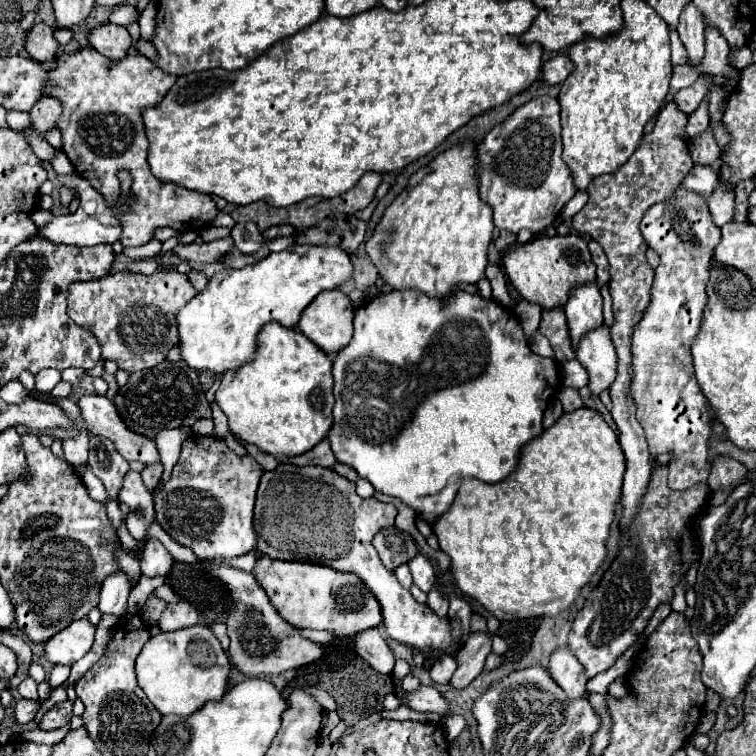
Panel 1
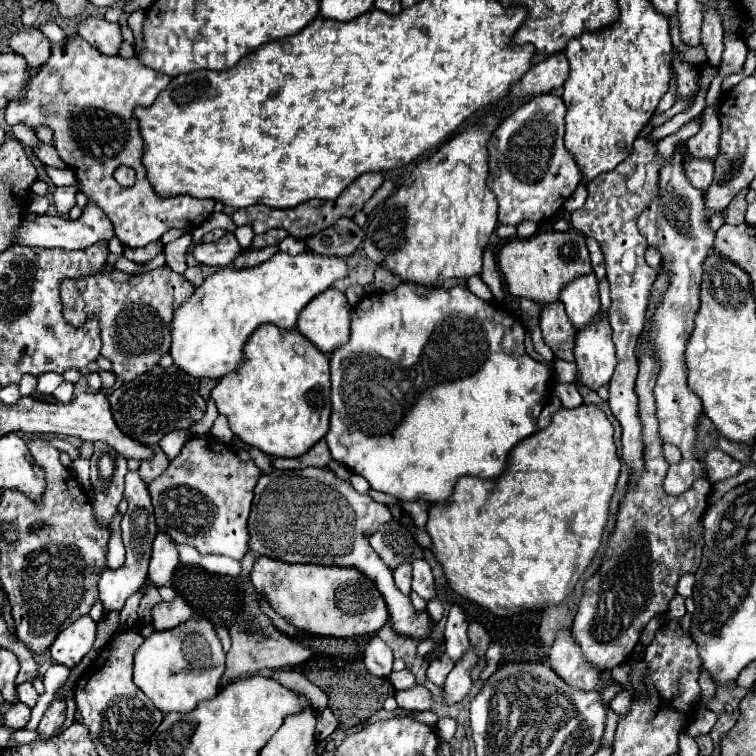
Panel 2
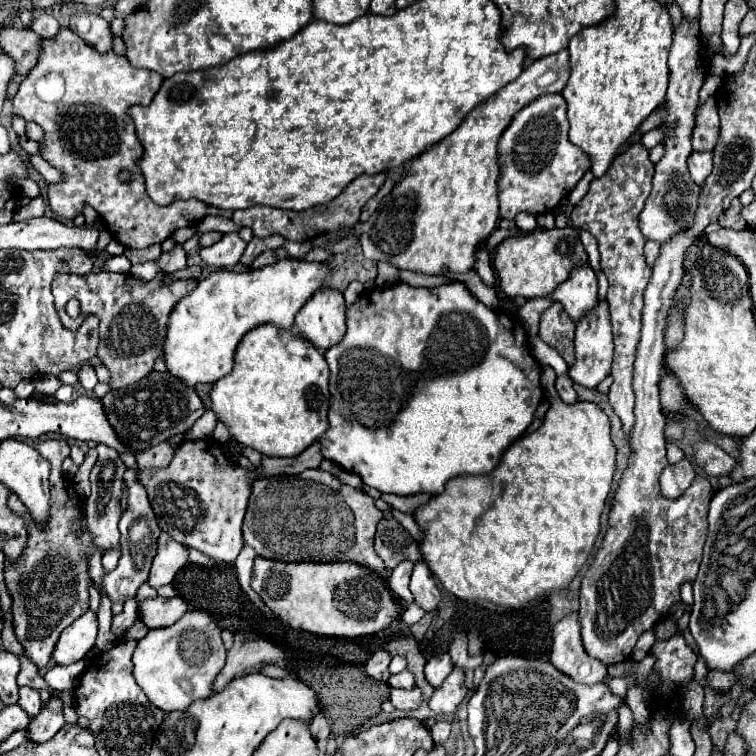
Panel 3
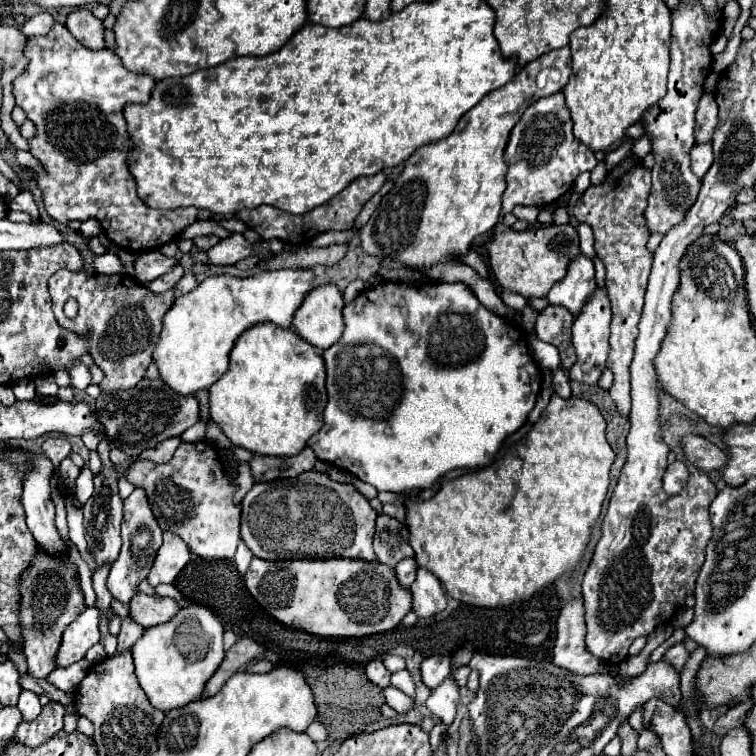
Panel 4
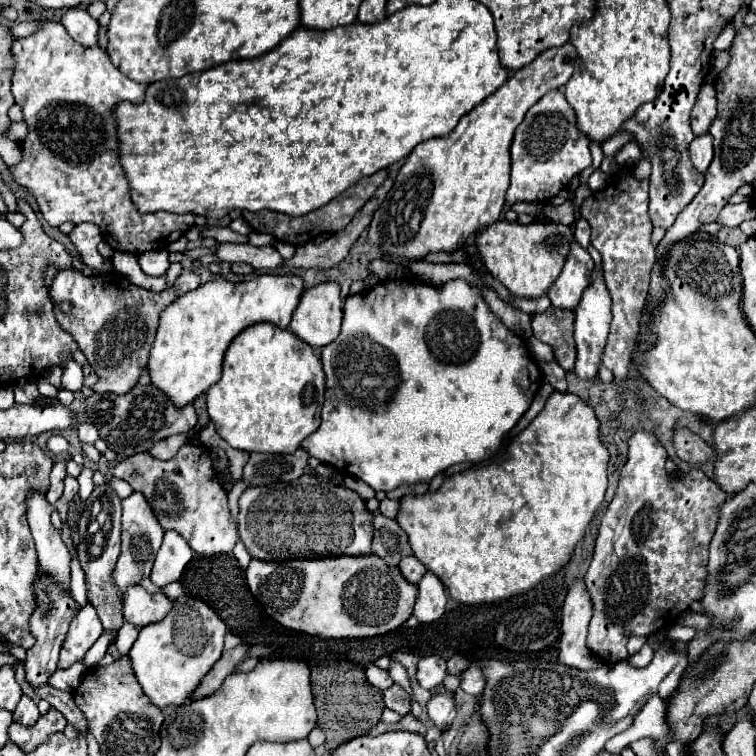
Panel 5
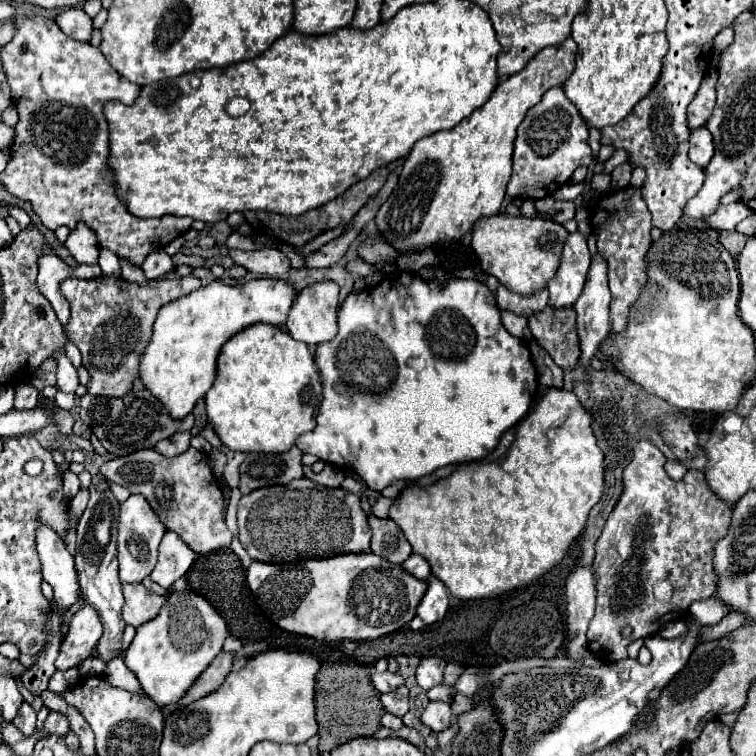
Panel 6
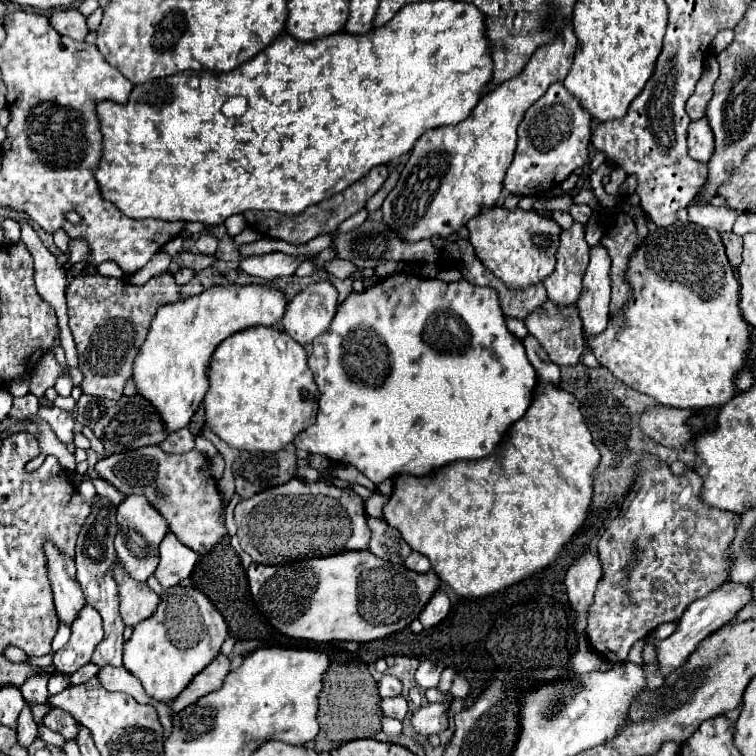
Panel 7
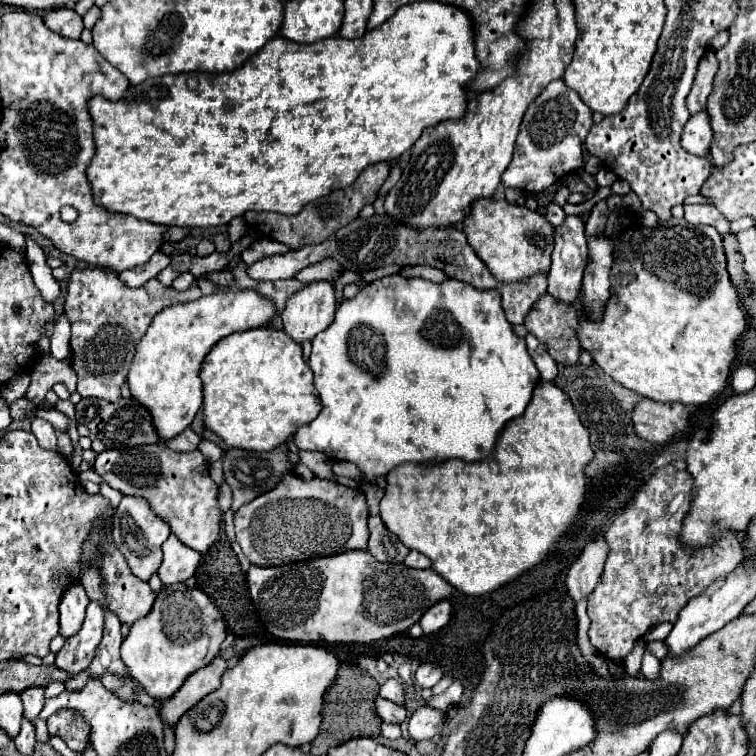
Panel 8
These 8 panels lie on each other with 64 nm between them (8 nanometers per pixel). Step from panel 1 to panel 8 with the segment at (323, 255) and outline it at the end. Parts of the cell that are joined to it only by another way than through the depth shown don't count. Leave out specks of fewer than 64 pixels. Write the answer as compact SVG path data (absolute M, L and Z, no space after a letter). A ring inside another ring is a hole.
M238 290L238 292L214 292L196 302L170 306L154 316L148 332L142 336L142 340L136 346L136 354L130 364L130 372L128 372L128 386L130 386L132 398L138 400L154 418L154 430L160 432L160 440L172 440L174 436L178 436L182 430L186 430L190 426L196 412L200 410L202 380L200 380L198 372L200 372L202 360L210 352L210 348L232 332L266 326L274 318L274 312L276 312L274 304L270 304L270 300L258 296L254 290Z

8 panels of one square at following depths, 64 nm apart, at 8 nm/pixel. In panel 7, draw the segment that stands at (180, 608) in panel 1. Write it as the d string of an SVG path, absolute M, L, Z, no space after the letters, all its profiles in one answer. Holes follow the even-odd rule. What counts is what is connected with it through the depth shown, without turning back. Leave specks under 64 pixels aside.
M114 562L114 578L118 580L118 598L120 598L120 616L124 624L136 626L138 622L152 616L160 598L154 594L146 582L138 582L126 576L122 562Z

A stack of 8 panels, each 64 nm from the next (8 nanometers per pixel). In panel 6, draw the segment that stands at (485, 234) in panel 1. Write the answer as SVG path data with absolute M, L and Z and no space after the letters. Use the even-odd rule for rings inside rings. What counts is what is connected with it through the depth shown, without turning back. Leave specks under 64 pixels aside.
M568 36L560 46L546 46L518 74L504 78L496 86L492 96L486 100L486 104L476 108L470 114L470 118L464 118L456 128L436 132L428 138L418 140L402 166L398 186L394 188L390 198L380 206L376 214L378 232L398 250L434 248L440 244L448 244L452 238L460 238L462 234L470 232L476 220L498 214L504 202L506 184L512 174L512 152L514 152L516 128L524 120L528 108L538 104L548 88L562 86L566 82L566 78L574 70L574 62L576 62L576 42L572 40L572 36Z

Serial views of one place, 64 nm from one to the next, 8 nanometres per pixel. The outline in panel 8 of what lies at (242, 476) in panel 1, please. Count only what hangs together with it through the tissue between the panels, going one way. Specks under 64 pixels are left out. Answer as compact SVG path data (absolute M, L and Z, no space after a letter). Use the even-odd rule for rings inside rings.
M164 442L146 444L138 448L112 448L96 456L94 470L114 490L126 496L144 498L158 518L170 524L172 534L192 550L206 554L218 540L222 526L222 512L218 510L218 486L208 474L208 462L200 450L174 452Z

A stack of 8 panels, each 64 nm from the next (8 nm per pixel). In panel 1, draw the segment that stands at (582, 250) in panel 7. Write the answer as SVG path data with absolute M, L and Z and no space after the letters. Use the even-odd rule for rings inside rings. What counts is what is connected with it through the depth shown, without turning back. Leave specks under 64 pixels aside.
M596 282L574 286L570 290L568 302L564 304L564 312L568 318L572 344L576 348L578 340L586 332L602 326L602 296Z

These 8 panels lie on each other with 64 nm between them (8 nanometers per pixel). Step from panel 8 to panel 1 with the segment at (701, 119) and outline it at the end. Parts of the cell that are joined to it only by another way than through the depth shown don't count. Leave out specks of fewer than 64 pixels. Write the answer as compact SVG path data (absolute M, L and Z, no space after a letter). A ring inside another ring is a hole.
M692 166L682 184L702 196L710 196L710 192L714 192L714 188L718 186L718 174L712 166Z

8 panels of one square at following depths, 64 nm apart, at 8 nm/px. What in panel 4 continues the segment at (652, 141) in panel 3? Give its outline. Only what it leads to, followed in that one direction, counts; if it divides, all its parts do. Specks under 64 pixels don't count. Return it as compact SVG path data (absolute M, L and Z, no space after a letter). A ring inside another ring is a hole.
M643 135L636 140L634 144L635 149L631 149L631 153L636 155L639 159L643 159L647 154L651 152L651 140L649 136Z

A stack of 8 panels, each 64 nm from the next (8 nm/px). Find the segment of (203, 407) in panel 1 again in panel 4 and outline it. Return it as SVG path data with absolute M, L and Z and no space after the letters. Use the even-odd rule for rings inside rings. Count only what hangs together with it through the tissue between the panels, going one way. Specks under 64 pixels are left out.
M140 380L134 388L122 392L102 392L94 402L94 416L104 428L104 436L112 448L136 458L146 448L154 448L162 440L180 436L186 428L194 426L198 416L198 402L194 396L174 394L162 380Z

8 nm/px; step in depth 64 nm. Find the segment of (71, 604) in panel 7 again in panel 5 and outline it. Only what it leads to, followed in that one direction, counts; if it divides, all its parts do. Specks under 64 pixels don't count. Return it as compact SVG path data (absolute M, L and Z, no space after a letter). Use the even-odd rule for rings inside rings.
M34 492L28 498L28 524L36 542L40 572L50 576L62 592L70 592L70 552L60 538L60 532L52 526L50 514L54 506L44 494Z

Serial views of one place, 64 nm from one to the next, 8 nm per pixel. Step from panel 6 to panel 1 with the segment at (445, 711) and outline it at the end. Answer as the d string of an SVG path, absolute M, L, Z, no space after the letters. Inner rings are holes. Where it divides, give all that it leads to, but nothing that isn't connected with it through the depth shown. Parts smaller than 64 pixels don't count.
M470 633L460 652L456 654L458 668L450 678L450 686L456 690L468 688L468 684L482 672L484 660L491 653L491 635L489 633Z

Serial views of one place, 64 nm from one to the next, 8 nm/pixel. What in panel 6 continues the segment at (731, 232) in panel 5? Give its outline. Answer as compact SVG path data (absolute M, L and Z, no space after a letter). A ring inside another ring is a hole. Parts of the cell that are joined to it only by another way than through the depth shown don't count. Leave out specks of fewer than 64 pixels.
M736 230L720 232L720 242L724 244L724 248L726 248L734 258L738 258L738 246L744 246L744 244L746 244L746 236L744 236L744 234L738 234Z

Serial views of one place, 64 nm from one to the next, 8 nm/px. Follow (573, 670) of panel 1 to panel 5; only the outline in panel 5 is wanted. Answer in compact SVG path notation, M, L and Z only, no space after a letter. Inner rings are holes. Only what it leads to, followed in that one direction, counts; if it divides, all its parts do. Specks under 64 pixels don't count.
M578 578L568 588L562 608L562 636L558 642L558 660L578 670L592 670L598 666L586 646L586 630L592 616L592 600L584 578Z

